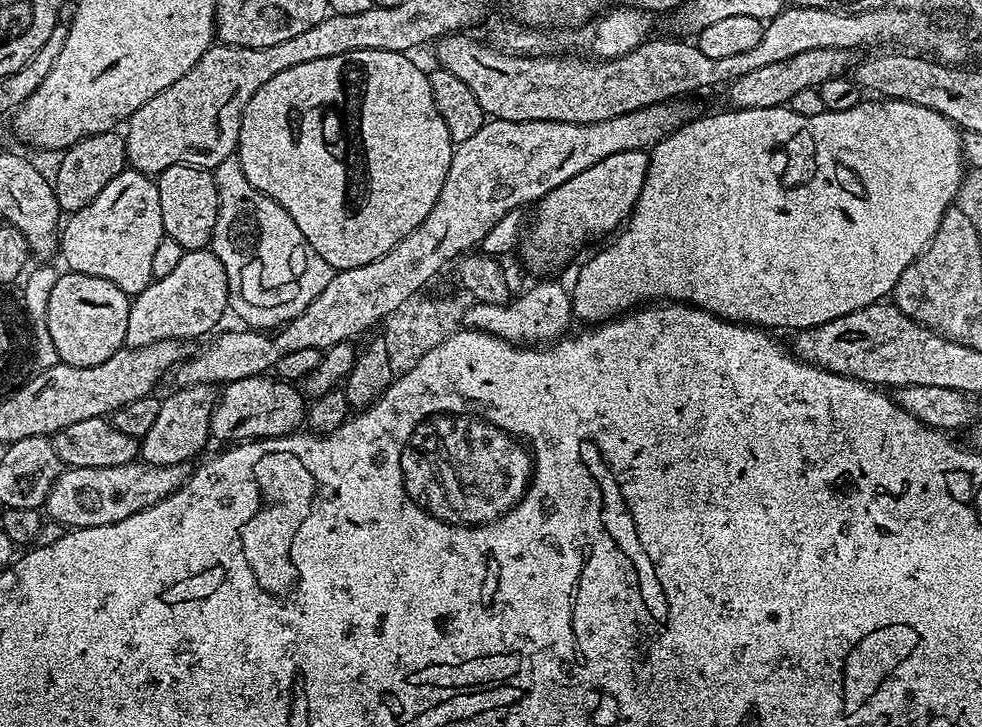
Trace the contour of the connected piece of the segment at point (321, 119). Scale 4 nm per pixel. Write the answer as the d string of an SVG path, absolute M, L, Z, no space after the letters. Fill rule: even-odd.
M350 50L338 54L334 58L318 58L314 62L302 62L302 66L294 66L290 70L282 70L282 74L274 74L274 78L270 78L270 82L263 84L254 94L254 98L250 98L250 102L242 114L238 159L242 166L242 174L246 174L246 182L250 182L250 186L254 186L254 190L274 198L274 202L278 202L278 206L282 206L282 210L286 210L286 214L290 214L290 218L294 218L294 226L298 226L298 230L302 230L306 242L310 242L310 246L314 246L316 253L334 270L366 266L366 262L374 262L374 258L382 258L382 254L394 250L394 246L398 246L398 242L402 242L402 238L406 238L406 234L410 234L410 230L419 226L426 218L426 214L430 214L430 210L434 210L434 202L438 202L438 194L442 194L442 182L446 182L446 174L450 174L450 162L454 151L450 130L446 130L446 122L442 122L442 114L438 114L438 106L434 106L428 72L420 69L410 57L411 55L403 52L391 52L390 50Z

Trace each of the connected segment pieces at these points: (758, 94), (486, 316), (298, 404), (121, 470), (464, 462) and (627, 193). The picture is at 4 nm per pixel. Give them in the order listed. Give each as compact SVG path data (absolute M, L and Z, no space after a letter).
M843 48L838 50L806 50L806 54L794 54L794 58L782 58L782 62L770 62L770 66L761 66L759 70L750 70L750 74L742 74L738 79L727 85L728 100L733 109L737 108L779 108L787 105L794 94L807 88L819 88L822 82L826 82L835 76L845 75L848 68L849 53Z
M552 280L536 283L524 294L513 297L505 304L475 301L471 305L465 312L463 309L460 316L465 327L524 346L553 343L567 333L566 328L574 318L569 289Z
M271 375L238 378L219 389L216 405L210 418L210 433L224 442L247 442L249 440L270 440L274 436L290 436L305 423L306 397L295 383Z
M136 462L126 466L110 466L109 468L68 468L61 471L60 477L54 482L48 499L44 501L43 511L46 513L47 519L64 525L68 530L122 522L122 518L126 518L130 514L138 514L142 510L154 506L171 492L177 492L182 483L180 472L182 472L182 468L179 464L153 468L141 466Z
M436 408L436 412L424 412L412 424L412 432L404 436L396 468L400 468L404 500L420 516L428 516L428 520L436 520L440 528L452 528L452 532L484 532L484 528L504 524L532 496L532 488L540 480L536 444L524 432L512 432L512 428L496 424L484 408Z
M622 150L622 154L610 154L610 158L602 158L602 162L594 162L590 170L582 170L582 174L574 174L562 186L550 190L535 205L536 217L531 218L530 227L523 233L518 252L532 268L560 268L587 240L596 240L607 232L615 233L632 215L634 206L642 194L642 188L648 174L647 151Z

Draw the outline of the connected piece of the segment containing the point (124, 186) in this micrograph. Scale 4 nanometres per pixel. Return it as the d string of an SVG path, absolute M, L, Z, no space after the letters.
M125 170L106 182L106 190L94 202L63 221L58 252L68 263L67 271L106 278L106 282L114 282L118 290L134 298L152 283L154 250L158 250L158 242L165 238L156 180L145 172Z

